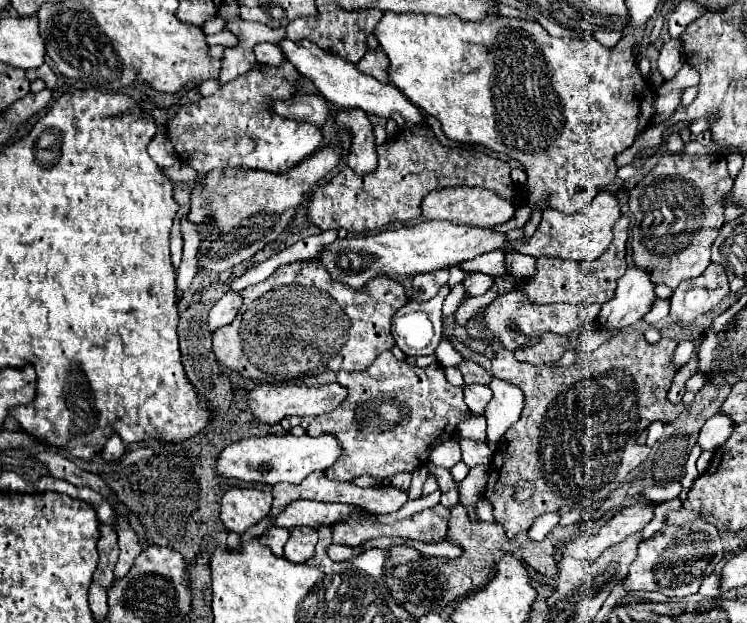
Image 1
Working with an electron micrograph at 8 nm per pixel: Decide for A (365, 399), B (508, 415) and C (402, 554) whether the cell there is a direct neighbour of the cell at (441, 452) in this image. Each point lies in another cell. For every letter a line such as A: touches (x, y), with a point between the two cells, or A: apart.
A: touches (440, 443)
B: apart
C: apart

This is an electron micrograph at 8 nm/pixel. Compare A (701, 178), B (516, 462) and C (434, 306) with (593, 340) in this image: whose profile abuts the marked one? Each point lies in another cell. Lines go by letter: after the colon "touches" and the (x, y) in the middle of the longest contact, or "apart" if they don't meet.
A: touches (647, 272)
B: touches (605, 344)
C: apart

